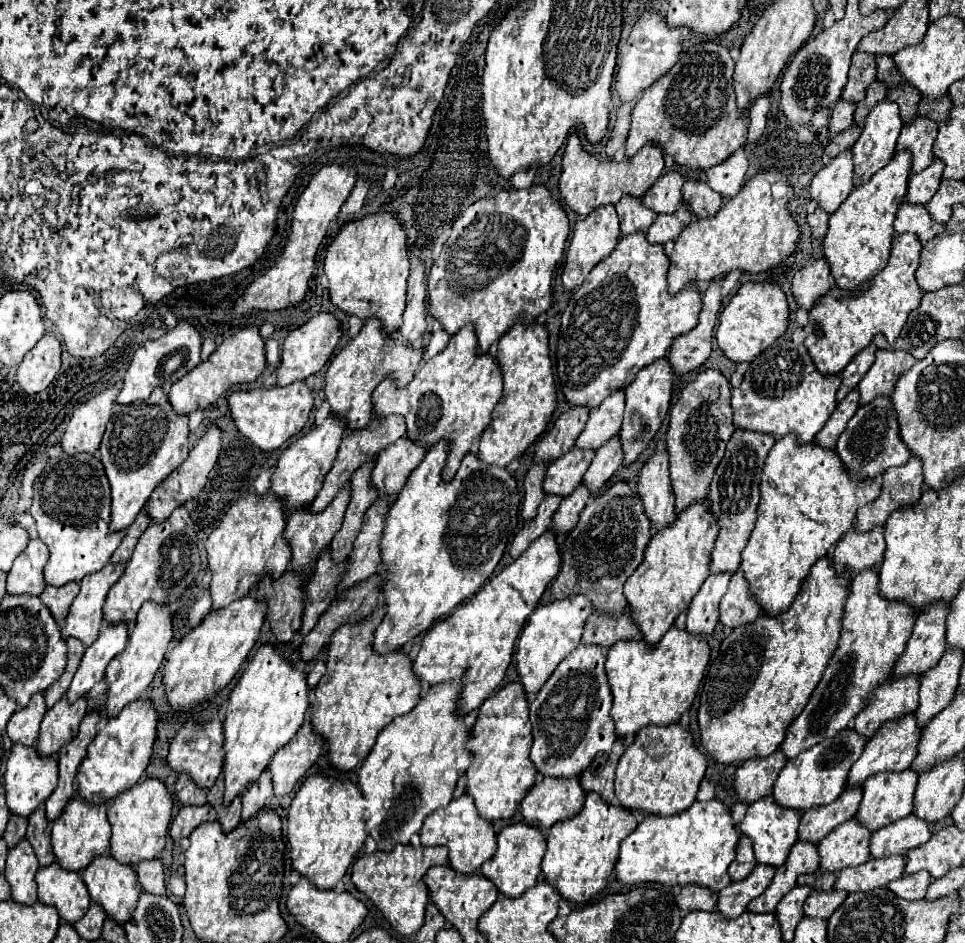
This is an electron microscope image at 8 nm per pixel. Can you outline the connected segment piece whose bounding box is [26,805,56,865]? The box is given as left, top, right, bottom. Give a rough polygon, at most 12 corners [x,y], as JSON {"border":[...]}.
{"border":[[44,805],[28,817],[26,839],[40,865],[56,859]]}

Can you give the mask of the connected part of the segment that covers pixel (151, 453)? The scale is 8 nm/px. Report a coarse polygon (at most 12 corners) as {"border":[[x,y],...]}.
{"border":[[162,387],[114,405],[100,445],[112,531],[188,457]]}

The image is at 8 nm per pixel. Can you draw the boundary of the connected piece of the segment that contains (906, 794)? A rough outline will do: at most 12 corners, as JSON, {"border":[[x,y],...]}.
{"border":[[918,773],[864,781],[856,817],[876,831],[912,813]]}

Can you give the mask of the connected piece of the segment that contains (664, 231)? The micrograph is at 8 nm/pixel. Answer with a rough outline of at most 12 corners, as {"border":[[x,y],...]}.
{"border":[[688,205],[676,213],[660,213],[646,233],[652,243],[676,239],[692,221]]}

